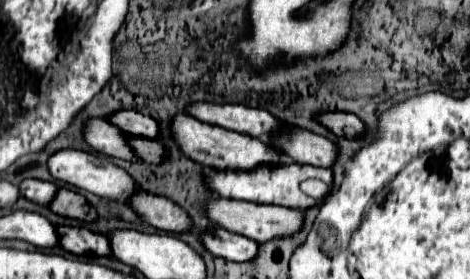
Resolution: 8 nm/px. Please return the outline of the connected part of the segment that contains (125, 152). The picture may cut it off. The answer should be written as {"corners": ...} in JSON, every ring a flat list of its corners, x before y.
{"corners":[[91,119,85,127,85,141,103,155,125,159,131,163,141,163,137,153,127,143,127,135,119,127,111,127,109,121]]}

